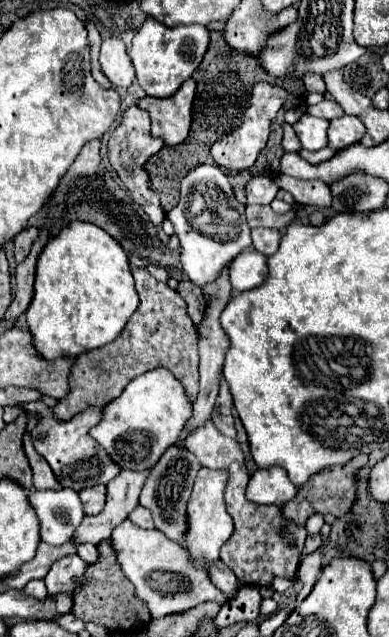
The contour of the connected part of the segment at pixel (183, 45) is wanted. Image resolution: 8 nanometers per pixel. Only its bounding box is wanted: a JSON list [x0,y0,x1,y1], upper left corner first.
[128,18,208,98]

